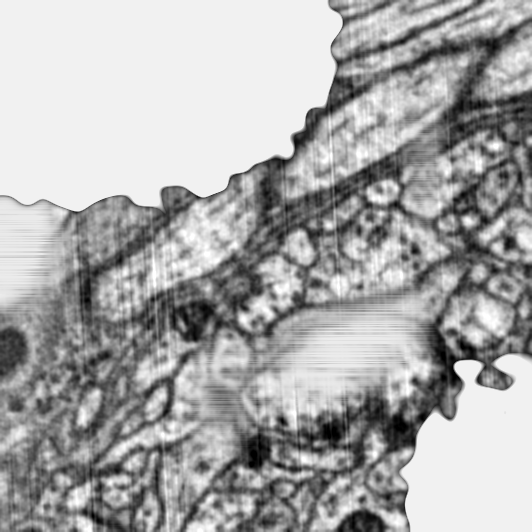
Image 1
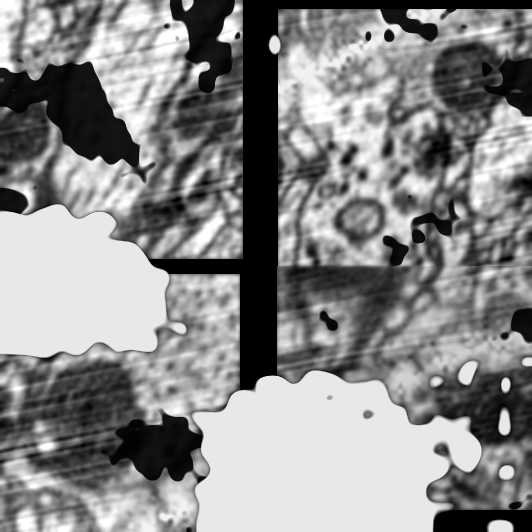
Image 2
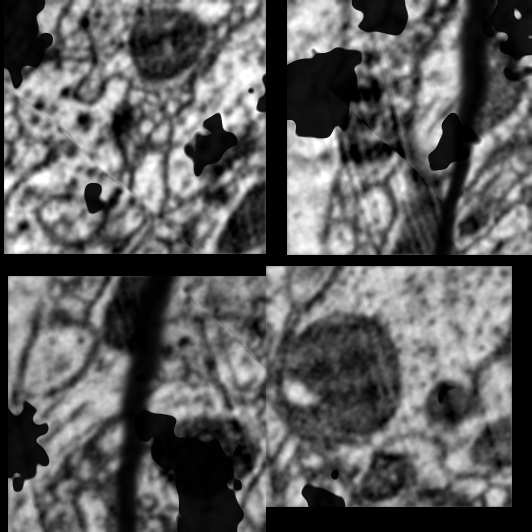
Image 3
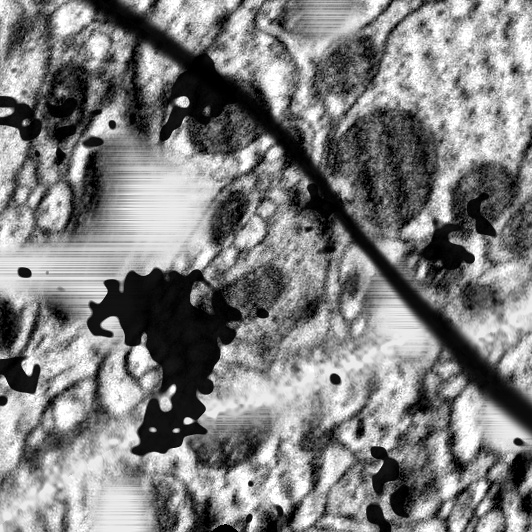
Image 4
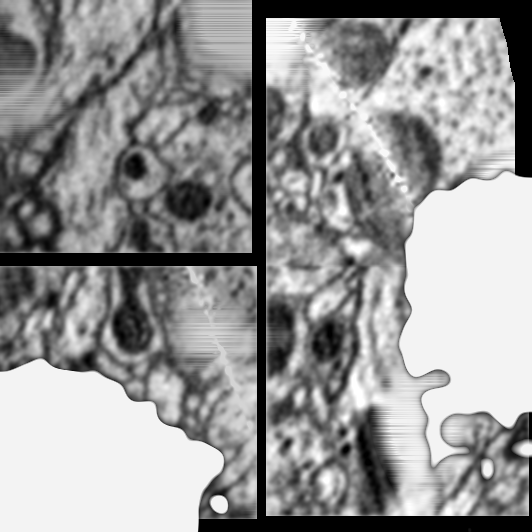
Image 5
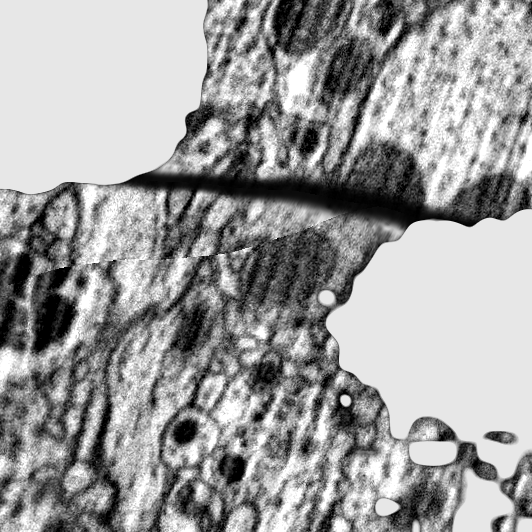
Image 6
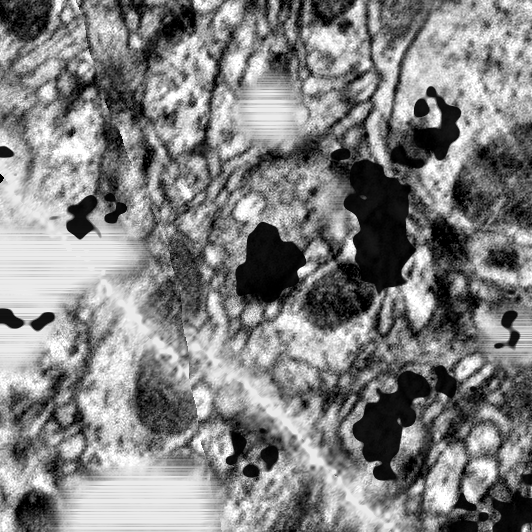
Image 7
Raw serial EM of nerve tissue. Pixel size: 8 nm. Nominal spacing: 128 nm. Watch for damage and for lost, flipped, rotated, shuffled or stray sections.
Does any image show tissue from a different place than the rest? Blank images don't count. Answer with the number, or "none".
1

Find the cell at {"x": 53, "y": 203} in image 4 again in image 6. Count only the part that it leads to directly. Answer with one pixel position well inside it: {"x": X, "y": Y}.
{"x": 63, "y": 217}

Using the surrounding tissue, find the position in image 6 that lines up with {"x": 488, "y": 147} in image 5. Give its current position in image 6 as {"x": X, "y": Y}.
{"x": 473, "y": 167}

